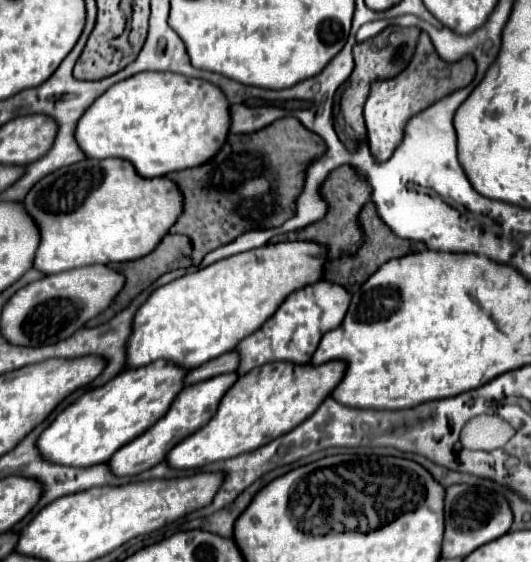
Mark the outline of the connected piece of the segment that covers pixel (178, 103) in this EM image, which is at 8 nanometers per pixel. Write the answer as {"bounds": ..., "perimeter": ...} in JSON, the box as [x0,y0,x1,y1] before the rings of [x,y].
{"bounds":[75,72,229,178],"perimeter":[[[143,72],[117,82],[79,118],[75,142],[87,158],[127,160],[143,178],[203,164],[227,138],[229,102],[217,86],[201,82],[171,72]]]}

